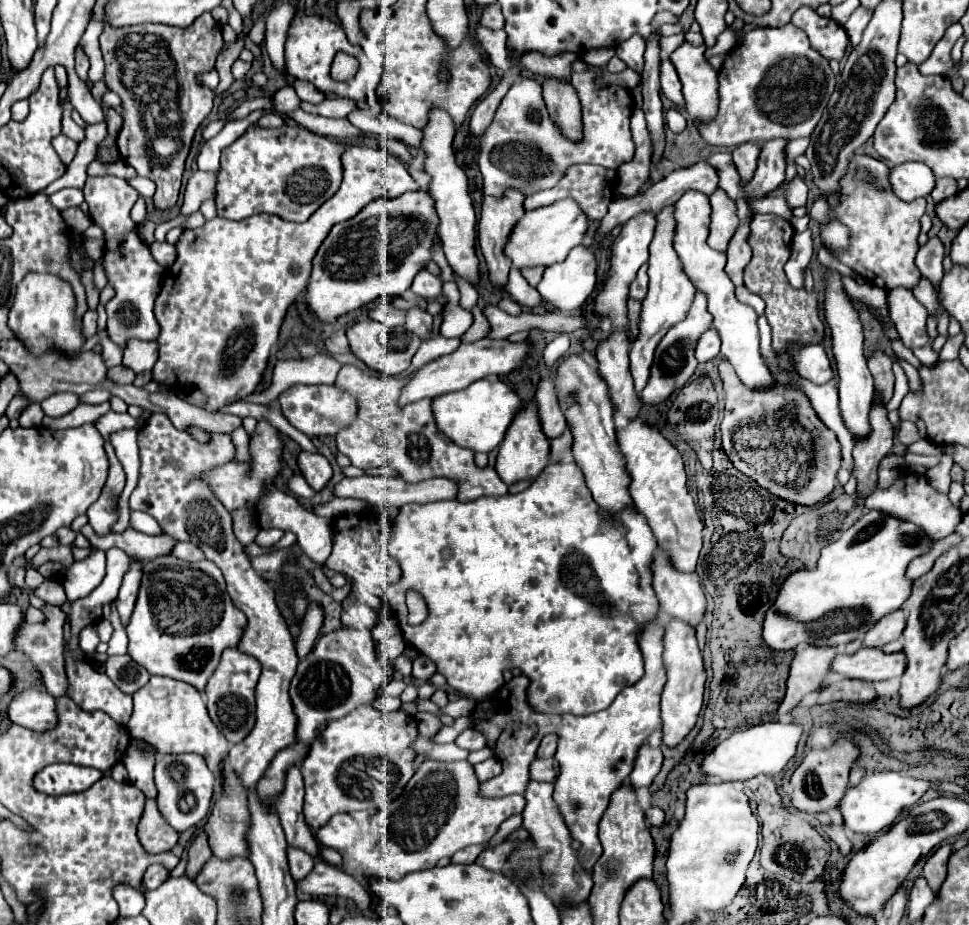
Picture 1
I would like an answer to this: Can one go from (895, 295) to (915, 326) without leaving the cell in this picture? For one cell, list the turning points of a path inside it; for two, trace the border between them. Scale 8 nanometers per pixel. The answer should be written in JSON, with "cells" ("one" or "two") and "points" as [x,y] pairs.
{"cells":"one","points":[[907,321]]}

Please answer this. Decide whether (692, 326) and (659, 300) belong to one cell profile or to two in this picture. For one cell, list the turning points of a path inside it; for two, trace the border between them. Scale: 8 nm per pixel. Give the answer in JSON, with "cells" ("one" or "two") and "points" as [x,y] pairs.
{"cells":"two","points":[[643,389],[646,387],[650,377],[655,349],[672,326],[682,323],[682,320],[689,316],[689,311],[697,291]]}

